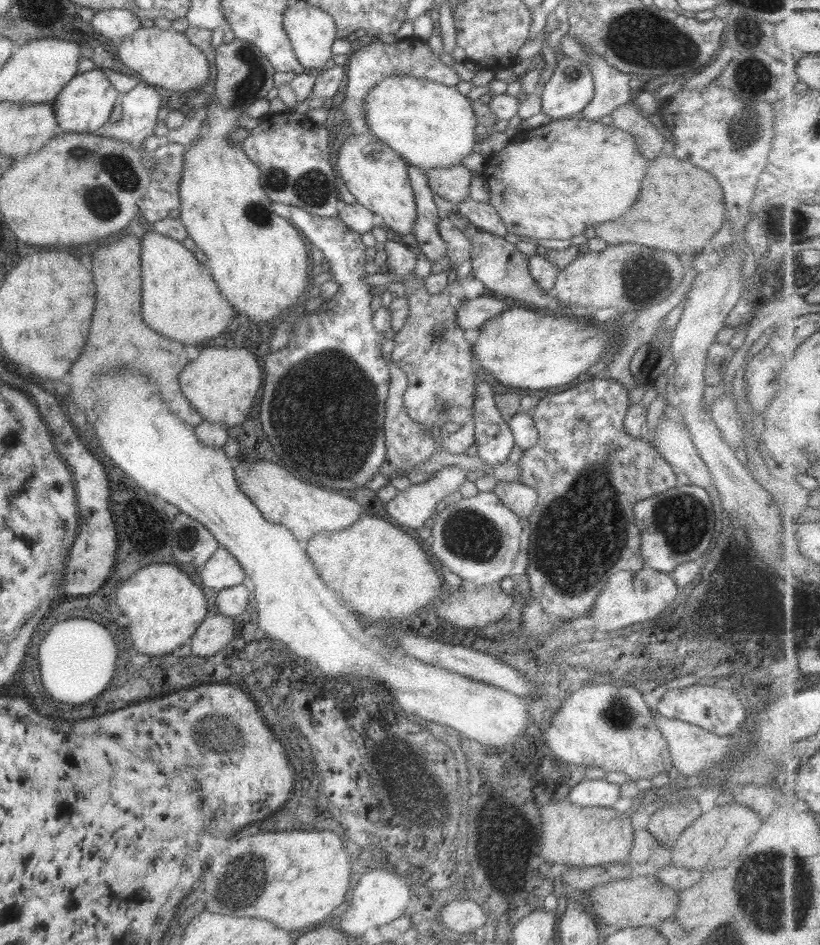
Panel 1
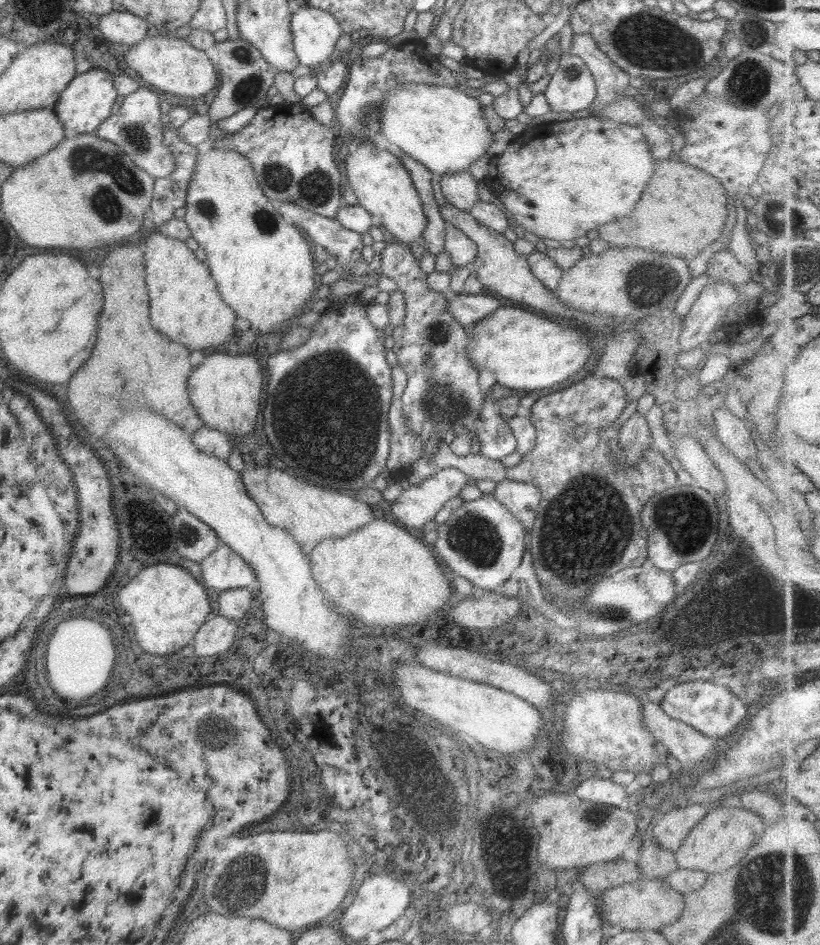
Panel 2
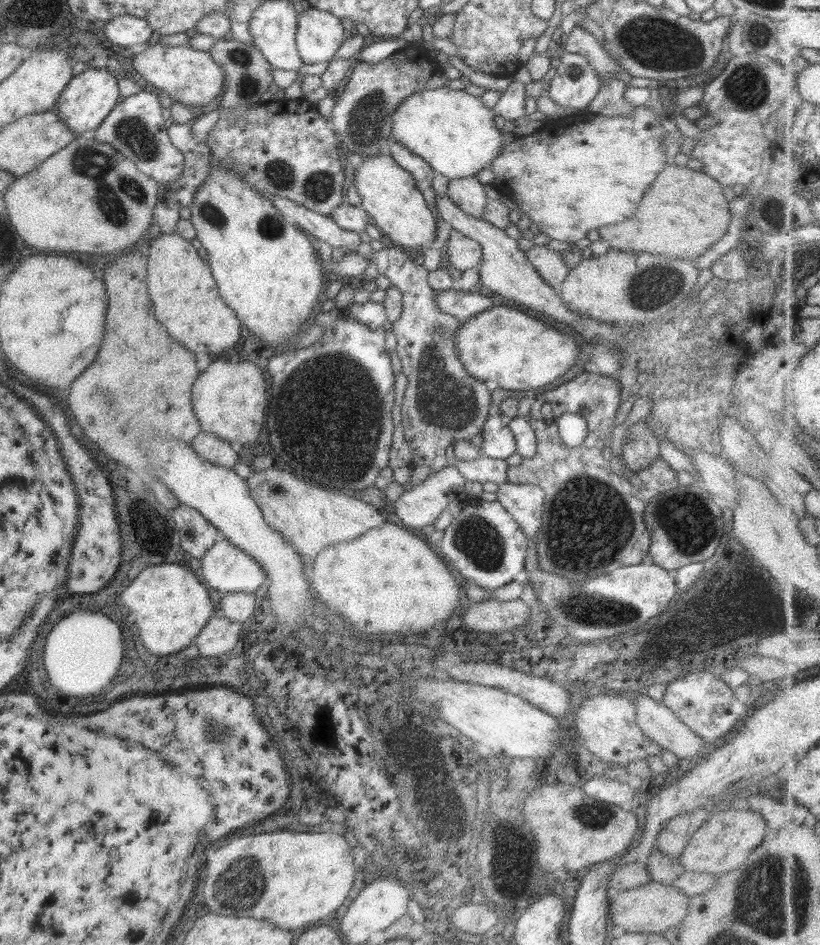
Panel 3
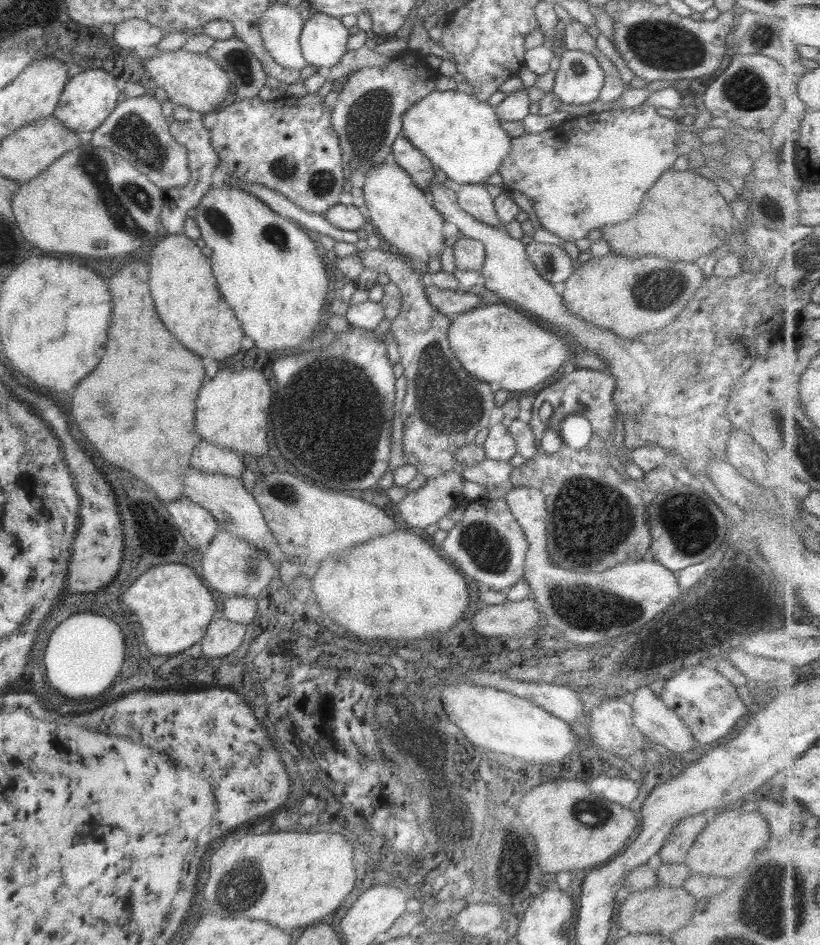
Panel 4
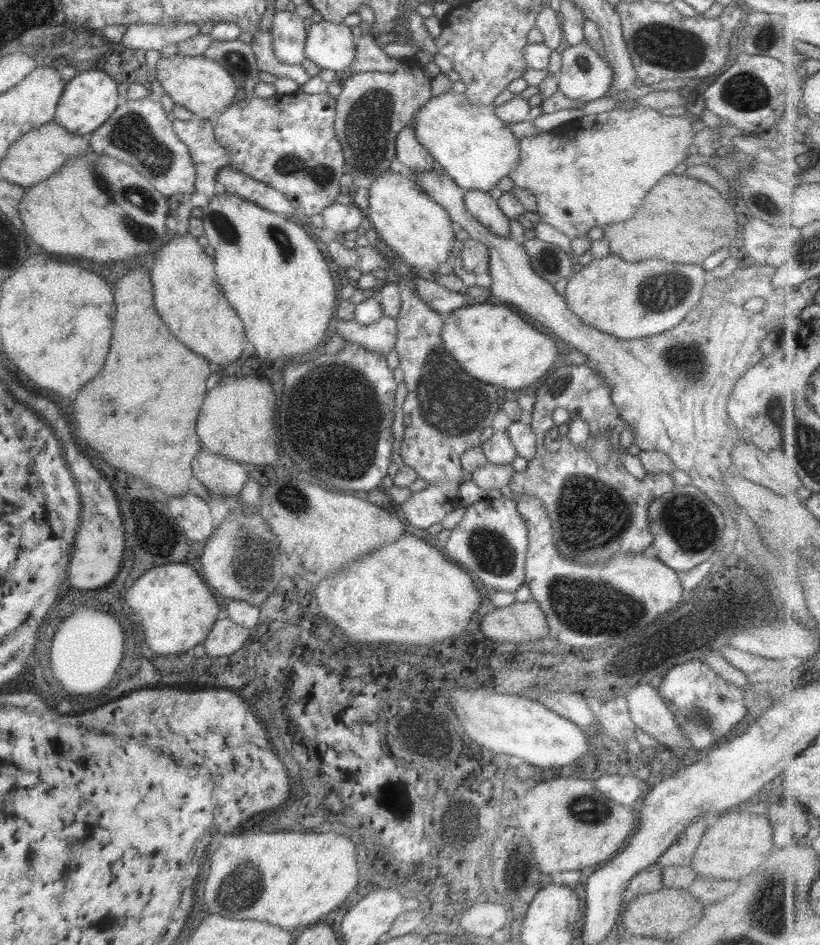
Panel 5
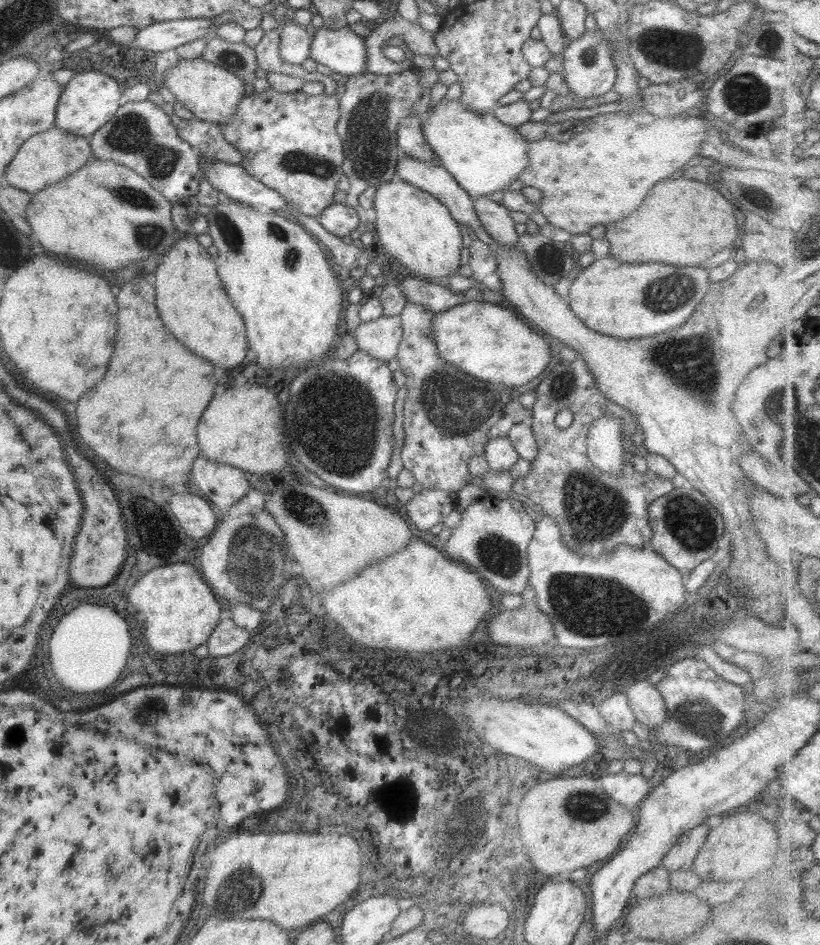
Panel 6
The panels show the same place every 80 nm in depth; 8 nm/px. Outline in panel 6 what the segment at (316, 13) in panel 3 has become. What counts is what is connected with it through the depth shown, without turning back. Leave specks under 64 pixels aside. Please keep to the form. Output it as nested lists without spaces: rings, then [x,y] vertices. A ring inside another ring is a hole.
[[[323,26],[317,29],[310,39],[308,57],[341,76],[357,76],[366,72],[363,38],[348,26],[335,30]]]

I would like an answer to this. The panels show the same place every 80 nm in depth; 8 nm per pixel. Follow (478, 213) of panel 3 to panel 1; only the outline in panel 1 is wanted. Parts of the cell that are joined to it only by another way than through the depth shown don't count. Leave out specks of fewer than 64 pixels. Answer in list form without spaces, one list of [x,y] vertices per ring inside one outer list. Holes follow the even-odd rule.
[[[461,163],[451,168],[430,168],[421,171],[425,173],[429,190],[454,207],[468,199],[471,172]]]

